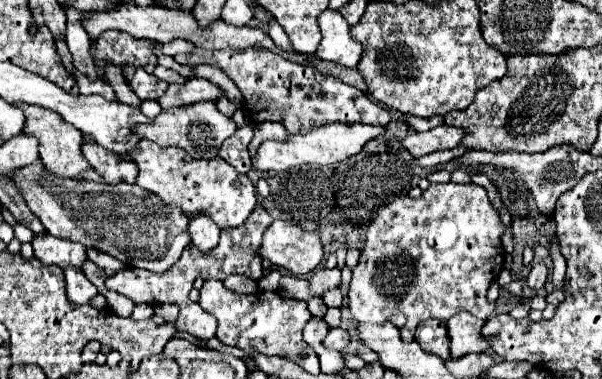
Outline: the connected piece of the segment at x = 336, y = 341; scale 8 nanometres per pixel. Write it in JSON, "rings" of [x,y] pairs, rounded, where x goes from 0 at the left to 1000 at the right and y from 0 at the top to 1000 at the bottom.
{"rings":[[[551,868],[542,894],[538,894],[538,916],[545,921],[558,921],[558,926],[571,926],[571,916],[581,905],[581,884],[575,868]]]}

